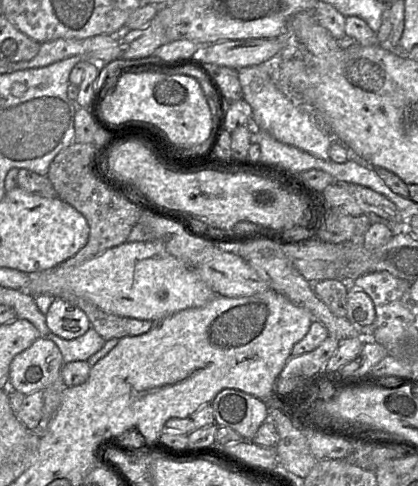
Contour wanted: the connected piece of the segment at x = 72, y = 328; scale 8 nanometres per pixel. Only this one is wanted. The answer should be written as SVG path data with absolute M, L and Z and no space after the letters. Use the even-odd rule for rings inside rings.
M61 297L54 298L45 318L51 332L66 340L82 336L91 327L86 313Z

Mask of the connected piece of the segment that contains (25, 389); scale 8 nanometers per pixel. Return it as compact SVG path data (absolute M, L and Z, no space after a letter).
M37 338L10 363L9 381L24 395L43 391L60 377L64 365L59 347L50 339Z

